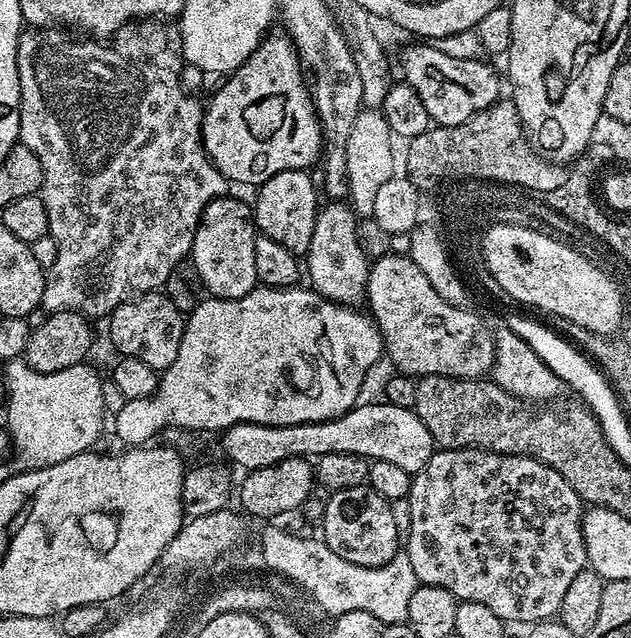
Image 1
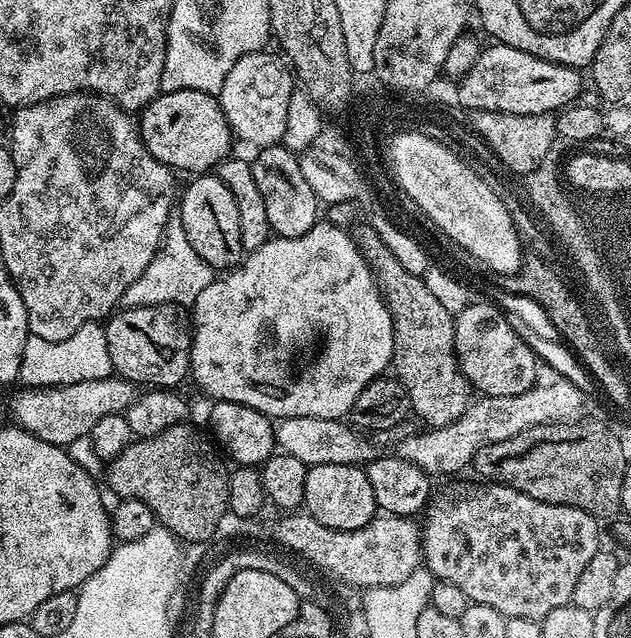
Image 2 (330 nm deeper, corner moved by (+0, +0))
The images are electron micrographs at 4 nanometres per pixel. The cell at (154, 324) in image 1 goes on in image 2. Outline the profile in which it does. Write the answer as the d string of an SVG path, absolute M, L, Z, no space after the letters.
M175 304L117 311L104 328L113 373L136 386L155 386L165 390L175 389L180 386L176 384L187 381L192 367L192 332L189 321L185 317L184 321L176 312L179 311Z

